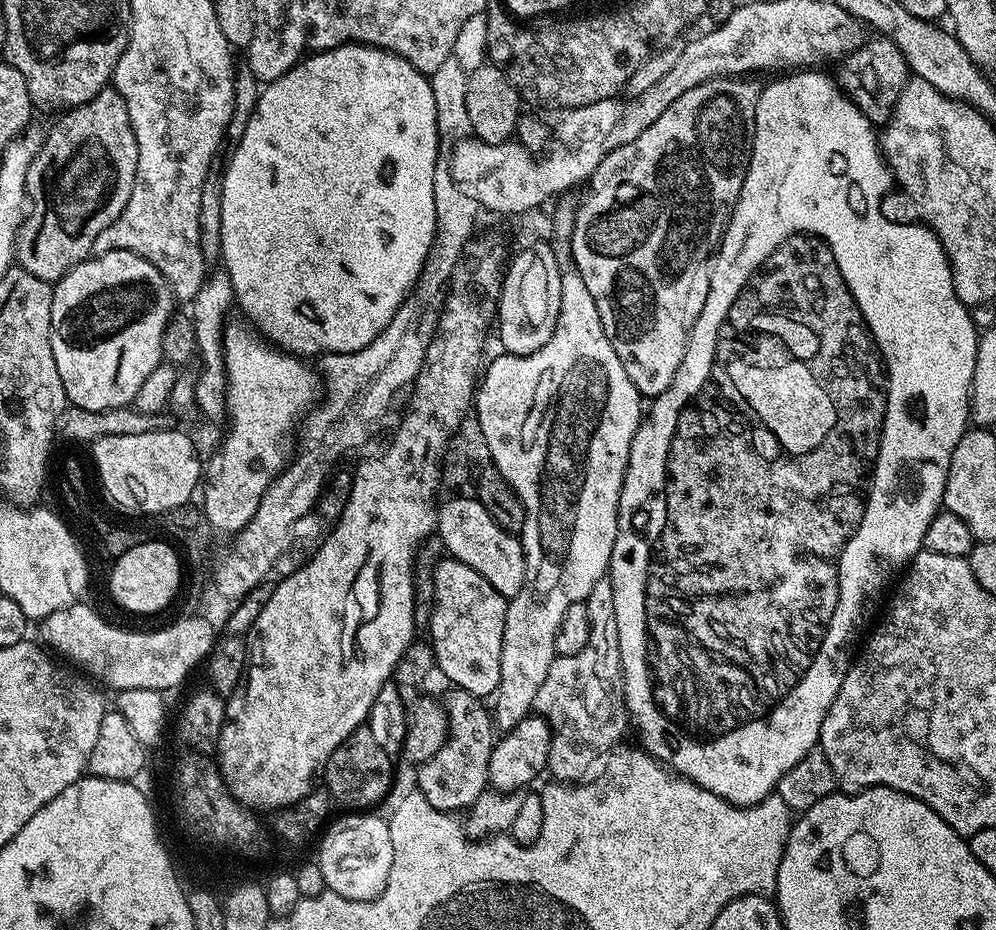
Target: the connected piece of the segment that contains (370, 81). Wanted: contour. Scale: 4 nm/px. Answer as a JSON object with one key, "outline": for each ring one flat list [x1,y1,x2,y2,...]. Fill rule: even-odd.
{"outline":[[343,44,337,48,331,48,325,52,313,52,304,57,299,64,294,65,282,78,267,81,261,87,258,106,254,106,254,114,250,114,250,122,246,122,246,134,242,134,240,145,234,150,232,157,228,159,228,168,224,171,224,185,222,186,222,230,220,231,220,256,222,267,230,274,230,282,234,286,234,300,244,311,243,319,251,323,252,327,271,342,275,347,284,352,291,352,293,356,301,358,319,358,326,352,338,354,350,354,370,346,382,330,394,318,396,311,402,306,409,292,416,286,416,280,420,271,424,269,424,263,428,257,428,251,432,245,432,239,436,236,436,219,434,218,434,170,438,163,436,155,440,152,442,137,438,130,438,118,434,110,434,90,432,81,425,73,419,72,410,62,406,62,398,54,387,52,384,48,371,48,368,44]]}

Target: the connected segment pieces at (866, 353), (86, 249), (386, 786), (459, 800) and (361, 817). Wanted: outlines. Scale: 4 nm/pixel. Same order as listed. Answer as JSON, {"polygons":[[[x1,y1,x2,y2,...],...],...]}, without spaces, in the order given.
{"polygons":[[[796,70,796,71,793,71,793,72,792,72,792,73,791,73,791,74,784,74,784,75,781,75,781,76,784,76,784,77,782,77,782,78,781,78,781,80,772,80,772,81,770,81,770,82,769,82,769,84,768,84,768,85,767,85,767,84,766,84,766,83,765,83,765,84,764,84,764,85,763,85,763,87,761,87,761,89,760,89,760,97,759,97,759,98,758,98,758,106,757,106,757,107,756,107,756,125,755,125,755,126,754,126,754,134,753,134,753,135,752,135,752,153,751,153,751,154,750,154,750,162,749,162,749,164,748,164,748,169,747,169,747,170,746,170,746,178,745,178,745,179,744,179,744,181,743,181,743,182,742,182,742,190,741,190,741,191,740,191,740,197,739,197,739,198,738,198,738,202,737,202,737,203,736,203,736,209,735,209,735,210,734,210,734,211,733,211,733,212,732,212,732,217,731,217,731,218,730,218,730,219,728,219,728,226,727,226,727,228,725,228,725,229,724,229,724,235,723,235,723,237,722,237,722,239,721,239,721,242,720,242,720,246,719,246,719,249,718,249,718,251,717,251,717,252,716,252,716,253,715,253,715,256,714,256,714,259,713,259,713,260,712,260,712,261,711,261,711,264,710,264,710,271,711,271,711,273,712,273,712,277,711,277,711,278,710,278,710,286,709,286,709,287,708,287,708,293,707,293,707,294,706,294,706,302,705,302,705,303,704,303,704,305,703,305,703,306,702,306,702,314,698,314,698,318,697,318,697,319,696,319,696,321,695,321,695,322,694,322,694,326,693,326,693,327,692,327,692,333,691,333,691,334,689,334,689,336,688,336,688,345,687,345,687,346,686,346,686,354,685,354,685,355,684,355,684,357,683,357,683,358,682,358,682,366,678,366,678,374,674,374,674,382,670,382,670,386,669,386,669,387,668,387,668,388,667,388,667,389,666,389,666,391,665,391,665,392,664,392,664,393,662,393,662,394,661,394,661,395,660,395,660,396,657,396,657,397,655,397,655,399,653,399,653,400,652,400,652,401,651,401,651,404,652,404,652,409,650,409,650,410,649,410,649,412,648,412,648,409,647,409,647,412,646,412,646,415,645,415,645,416,644,416,644,417,643,417,643,419,641,419,641,422,640,422,640,429,639,429,639,430,638,430,638,431,637,431,637,432,636,432,636,433,635,433,635,434,634,434,634,442,633,442,633,443,632,443,632,445,631,445,631,446,630,446,630,458,629,458,629,459,628,459,628,469,627,469,627,470,626,470,626,474,625,474,625,475,624,475,624,485,623,485,623,486,622,486,622,494,621,494,621,495,620,495,620,513,619,513,619,514,618,514,618,534,617,534,617,535,616,535,616,541,615,541,615,542,614,542,614,550,613,550,613,551,612,551,612,557,611,557,611,558,610,558,610,562,609,562,609,563,608,563,608,574,607,574,607,577,606,577,606,578,607,578,607,579,608,579,608,581,610,581,610,582,611,582,611,583,612,583,612,585,613,585,613,586,614,586,614,614,615,614,615,615,616,615,616,617,617,617,617,618,618,618,618,650,619,650,619,651,620,651,620,657,621,657,621,658,622,658,622,674,623,674,623,675,624,675,624,697,625,697,625,698,626,698,626,706,627,706,627,707,628,707,628,714,629,714,629,717,630,717,630,724,631,724,631,727,632,727,632,728,633,728,633,729,635,729,635,728,637,728,637,730,638,730,638,731,640,731,640,740,641,740,641,741,640,741,640,740,639,740,639,743,640,743,640,744,641,744,641,745,642,745,642,747,643,747,643,749,644,749,644,751,646,751,646,752,649,752,649,754,651,754,651,756,654,756,654,757,656,757,656,759,657,759,657,760,659,760,659,761,660,761,660,763,661,763,661,764,663,764,663,765,665,765,665,766,667,766,667,767,669,767,669,768,671,768,671,769,672,769,672,771,673,771,673,772,675,772,675,773,676,773,676,775,678,775,678,776,684,776,684,777,686,777,686,779,687,779,687,780,692,780,692,781,693,781,693,782,695,782,695,784,697,784,697,785,698,785,698,786,702,786,702,787,703,787,703,788,705,788,705,789,706,789,706,790,710,790,710,794,718,794,718,798,722,798,722,799,723,799,723,800,725,800,725,801,726,801,726,802,730,802,730,803,731,803,731,804,736,804,736,805,737,805,737,806,738,806,738,807,740,807,740,808,749,808,749,806,750,806,750,805,752,805,752,804,761,804,761,802,762,802,762,801,763,801,763,800,765,800,765,798,766,798,766,797,767,797,767,796,770,796,770,795,773,795,773,793,775,793,775,792,776,792,776,783,778,783,778,781,780,781,780,779,781,779,781,778,782,778,782,774,786,774,786,770,790,770,790,769,791,769,791,768,793,768,793,767,794,767,794,766,798,766,798,762,802,762,802,758,806,758,806,754,807,754,807,753,808,753,808,752,811,752,811,751,813,751,813,749,815,749,815,748,816,748,816,747,817,747,817,745,819,745,819,743,820,743,820,727,821,727,821,726,822,726,822,722,823,722,823,721,824,721,824,719,825,719,825,718,826,718,826,714,827,714,827,713,828,713,828,711,829,711,829,710,830,710,830,706,831,706,831,705,832,705,832,703,833,703,833,702,834,702,834,698,835,698,835,697,836,697,836,695,837,695,837,694,838,694,838,690,839,690,839,689,840,689,840,687,841,687,841,686,842,686,842,682,843,682,843,681,844,681,844,676,845,676,845,675,846,675,846,673,847,673,847,672,848,672,848,666,849,666,849,663,850,663,850,655,849,655,849,656,848,656,848,651,850,651,850,650,851,650,851,648,852,648,852,643,854,643,854,642,855,642,855,640,856,640,856,631,858,631,858,630,859,630,859,628,860,628,860,623,862,623,862,622,863,622,863,620,864,620,864,615,866,615,866,614,867,614,867,612,868,612,868,603,870,603,870,602,871,602,871,600,876,600,876,599,878,599,878,598,879,598,879,596,880,596,880,591,882,591,882,590,883,590,883,588,884,588,884,587,886,587,886,586,887,586,887,584,888,584,888,583,890,583,890,582,891,582,891,580,892,580,892,575,894,575,894,574,895,574,895,572,896,572,896,571,898,571,898,572,897,572,897,573,899,573,899,572,900,572,900,571,901,571,901,569,903,569,903,568,904,568,904,567,905,567,905,565,907,565,907,564,908,564,908,563,909,563,909,561,911,561,911,559,912,559,912,557,913,557,913,556,915,556,915,555,916,555,916,553,917,553,917,552,919,552,919,551,921,551,921,549,923,549,923,547,924,547,924,535,925,535,925,534,926,534,926,526,930,526,930,522,931,522,931,521,932,521,932,520,933,520,933,518,935,518,935,516,936,516,936,514,937,514,937,512,939,512,939,511,941,511,941,508,942,508,942,505,943,505,943,502,944,502,944,491,945,491,945,490,946,490,946,478,947,478,947,477,948,477,948,471,949,471,949,470,950,470,950,458,951,458,951,457,952,457,952,451,953,451,953,450,954,450,954,446,958,446,958,442,959,442,959,441,960,441,960,439,962,439,962,437,964,437,964,433,965,433,965,431,966,431,966,429,967,429,967,428,968,428,968,427,969,427,969,424,970,424,970,419,969,419,969,388,970,388,970,386,971,386,971,379,972,379,972,377,973,377,973,375,974,375,974,366,975,366,975,358,976,358,976,355,977,355,977,354,978,354,978,348,979,348,979,340,980,340,980,337,979,337,979,335,978,335,978,329,977,329,977,330,976,330,976,324,975,324,975,322,974,322,974,321,972,321,972,316,971,316,971,314,970,314,970,313,968,313,968,312,971,312,971,311,970,311,970,308,969,308,969,305,966,305,966,304,964,304,964,303,962,303,962,301,960,301,960,299,959,299,959,298,958,298,958,294,957,294,957,293,956,293,956,291,955,291,955,290,954,290,954,278,953,278,953,277,952,277,952,267,951,267,951,266,950,266,950,262,949,262,949,261,948,261,948,255,947,255,947,254,946,254,946,250,945,250,945,249,944,249,944,247,943,247,943,246,942,246,942,242,938,242,938,238,937,238,937,237,936,237,936,236,935,236,935,234,934,234,934,233,932,233,932,230,931,230,931,228,929,228,929,227,928,227,928,225,927,225,927,224,925,224,925,223,923,223,923,222,915,222,915,223,916,223,916,224,895,224,895,222,894,222,894,221,892,221,892,220,887,220,887,218,886,218,886,217,884,217,884,212,883,212,883,210,882,210,882,209,880,209,880,203,882,203,882,202,883,202,883,200,884,200,884,195,886,195,886,194,887,194,887,192,888,192,888,187,890,187,890,186,891,186,891,187,893,187,893,184,894,184,894,181,893,181,893,179,892,179,892,172,891,172,891,171,890,171,890,170,889,170,889,168,888,168,888,164,887,164,887,162,886,162,886,161,884,161,884,158,883,158,883,156,881,156,881,154,880,154,880,145,879,145,879,143,878,143,878,132,877,132,877,129,876,129,876,128,875,128,875,127,874,127,874,125,873,125,873,124,872,124,872,123,871,123,871,122,869,122,869,121,868,121,868,119,867,119,867,118,866,118,866,114,862,114,862,110,858,110,858,106,857,106,857,105,856,105,856,103,855,103,855,102,854,102,854,101,852,101,852,100,851,100,851,99,850,99,850,98,849,98,849,97,848,97,848,96,845,96,845,94,844,94,844,91,843,91,843,90,842,90,842,89,841,89,841,88,840,88,840,85,839,85,839,84,837,84,837,83,836,83,836,81,835,81,835,79,833,79,833,77,832,77,832,76,831,76,831,75,829,75,829,73,828,73,828,76,827,76,827,74,826,74,826,73,824,73,824,72,820,72,820,71,824,71,824,70]],[[111,86,103,88,90,102,80,104,77,108,69,108,63,115,64,117,52,129,47,129,38,154,34,154,34,158,26,170,26,190,30,207,24,217,24,224,16,231,15,263,30,274,34,274,34,278,42,278,49,282,61,280,71,268,78,266,83,260,87,260,93,255,94,238,98,238,98,234,102,234,102,230,106,230,106,226,110,226,110,222,114,222,114,218,118,218,118,214,122,214,122,210,130,198,130,190,134,190,134,178,138,170,138,142,134,138,134,130,130,126,130,114,126,110,126,102,122,102,122,94,118,94,115,88]],[[361,726,352,731,350,738,330,754,322,773,322,784,329,796,344,810,372,810,388,796,392,788,393,757,378,746,378,735,371,727]],[[458,687,451,689,452,693,448,697,443,697,442,703,446,714,448,715,448,741,442,746,442,750,438,750,438,754,434,754,432,758,424,764,419,765,415,769,416,784,415,787,423,792,426,802,430,802,430,806,434,806,439,812,447,812,449,814,459,813,461,810,471,808,472,803,484,793,489,787,488,767,490,766,490,754,494,743,494,716,481,697,470,694,466,690]],[[344,814,341,820,333,819,323,829,322,835,319,837,321,840,318,863,327,891,342,894,344,898,351,900,372,900,383,894,386,882,390,878,390,870,394,866,392,826,385,817,383,820,380,816,372,815,376,814]]]}

